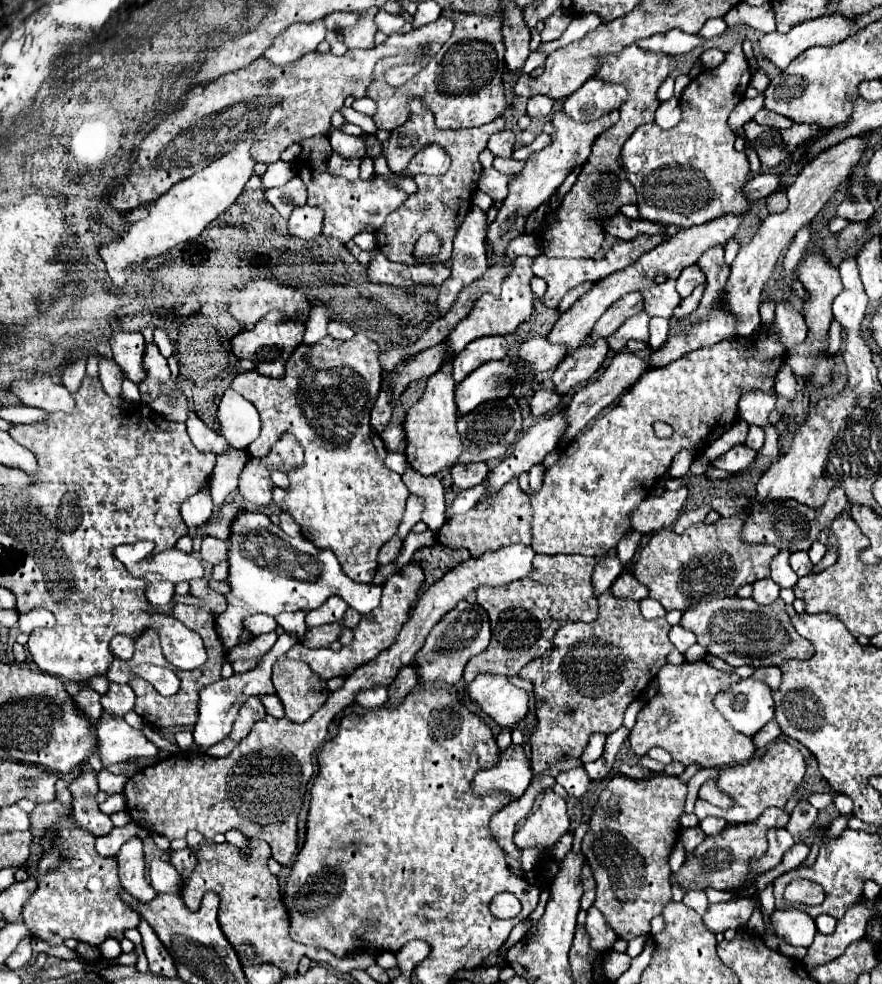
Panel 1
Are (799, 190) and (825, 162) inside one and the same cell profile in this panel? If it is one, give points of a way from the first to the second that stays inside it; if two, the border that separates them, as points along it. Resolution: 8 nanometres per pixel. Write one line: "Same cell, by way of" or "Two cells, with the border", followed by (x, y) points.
Same cell, by way of (816, 181)

